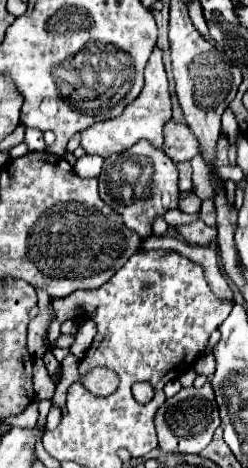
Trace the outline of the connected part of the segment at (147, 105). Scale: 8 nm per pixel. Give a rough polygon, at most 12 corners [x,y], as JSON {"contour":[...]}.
{"contour":[[161,48],[141,94],[121,116],[83,130],[81,146],[109,158],[143,138],[161,148],[171,96]]}

